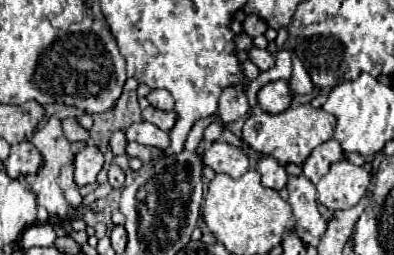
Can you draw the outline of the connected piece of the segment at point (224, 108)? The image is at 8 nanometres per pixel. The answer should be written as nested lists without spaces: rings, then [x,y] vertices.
[[[242,84],[224,88],[224,92],[218,100],[218,114],[224,124],[244,118],[248,110],[250,110],[250,106],[248,106],[248,98],[246,98]]]

